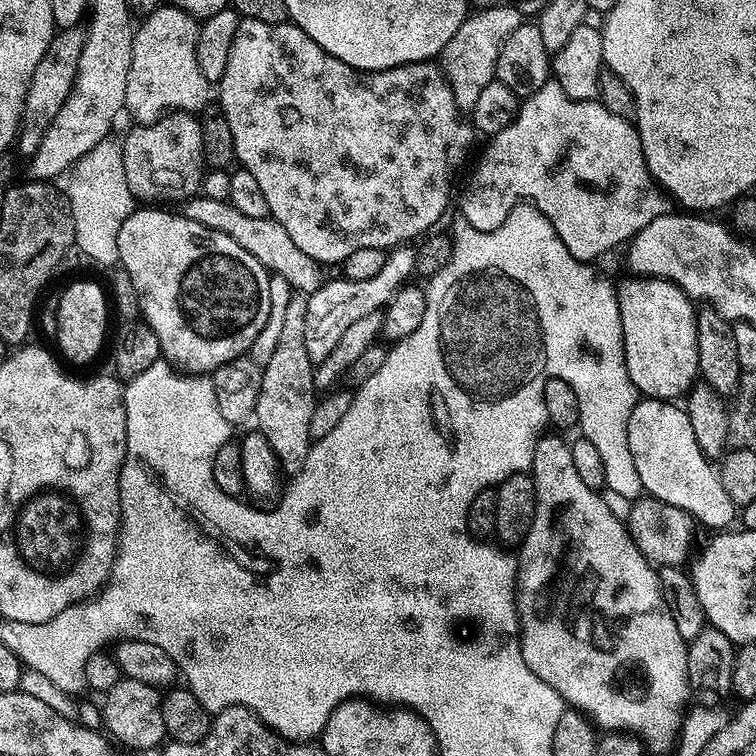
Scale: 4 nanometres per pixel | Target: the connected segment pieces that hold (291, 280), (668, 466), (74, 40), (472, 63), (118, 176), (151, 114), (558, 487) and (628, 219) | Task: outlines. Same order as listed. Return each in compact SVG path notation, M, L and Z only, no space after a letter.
M202 194L189 197L183 206L180 212L187 220L198 222L199 225L206 226L208 229L218 230L219 233L232 238L238 246L242 246L244 250L253 254L254 258L262 262L269 273L285 278L293 291L309 296L320 288L322 277L318 274L320 270L316 262L294 245L282 224L272 217L249 218L227 200L206 198Z
M639 399L628 420L627 438L642 489L651 499L683 510L711 530L724 530L733 525L738 516L737 507L722 489L717 471L698 448L683 407L671 401Z
M83 27L57 31L42 62L38 62L38 67L34 70L34 78L30 78L28 93L23 100L24 115L20 117L20 131L14 141L15 147L17 149L20 147L21 157L24 155L25 158L31 158L35 155L38 146L42 146L42 138L46 130L50 130L54 118L58 118L58 110L62 110L66 98L70 98L70 90L78 75L78 58L82 58L84 49L84 33Z
M511 2L492 4L481 12L473 11L462 22L462 26L458 26L458 34L454 34L450 42L446 42L438 57L438 67L448 80L457 106L462 110L475 109L476 104L472 98L458 98L458 92L453 92L456 89L454 78L450 77L454 76L454 72L480 72L480 74L486 72L488 77L495 81L496 63L498 54L502 50L502 42L506 42L506 38L510 38L510 34L514 34L514 30L518 30L521 23L522 14Z
M111 139L102 141L76 163L75 168L71 169L72 181L66 191L66 203L72 210L76 231L75 247L80 247L94 263L107 266L120 263L118 230L122 230L122 222L126 222L126 218L134 211L134 197L126 182L121 145L112 143Z
M172 2L154 9L139 21L132 38L124 99L124 108L136 124L153 124L173 110L196 114L208 107L210 85L202 70L198 70L196 43L199 37L197 17Z
M545 434L537 435L536 445L534 446L534 458L532 459L532 467L530 469L530 475L534 482L534 490L536 491L536 513L534 514L534 522L530 526L530 530L524 535L524 539L518 548L518 567L516 569L516 579L518 581L518 587L516 590L516 610L520 614L520 649L522 650L522 658L526 662L526 666L530 666L530 670L534 670L534 674L538 674L538 678L542 678L542 682L546 682L546 686L550 686L556 691L564 700L565 705L571 706L585 714L587 714L601 729L604 730L625 730L630 733L639 734L647 748L649 753L652 752L666 752L668 753L673 749L680 730L680 721L682 719L682 709L689 703L690 693L688 690L688 675L686 674L686 654L688 649L686 647L686 641L684 641L678 634L678 628L676 626L676 619L670 614L670 610L666 606L666 602L662 598L662 590L660 589L660 577L657 569L649 562L649 560L641 554L638 550L636 543L632 541L632 537L628 535L628 529L625 521L620 520L612 513L612 508L606 501L600 497L599 491L593 490L590 486L586 486L586 482L582 482L582 478L578 475L578 470L574 467L574 454L572 453L572 445L566 439L563 440L563 435L552 434L556 436L544 436Z
M554 78L543 84L533 96L527 97L519 105L514 122L510 122L510 126L506 126L506 130L494 134L487 143L484 153L480 156L480 161L476 164L476 173L473 174L472 181L469 182L468 189L465 190L464 197L460 200L459 215L470 227L479 232L498 230L498 226L502 226L502 222L506 222L506 218L516 209L517 204L527 202L533 204L548 219L550 226L554 226L558 238L562 238L566 250L570 250L570 254L576 260L596 262L599 256L606 255L611 248L616 248L619 244L621 246L627 245L632 237L640 233L647 224L654 222L654 218L665 215L669 211L669 201L666 199L665 193L661 191L656 181L649 175L647 166L644 165L644 151L640 135L636 132L635 123L632 120L618 118L618 114L610 114L610 110L606 110L603 104L596 100L570 99L562 90L560 83Z

